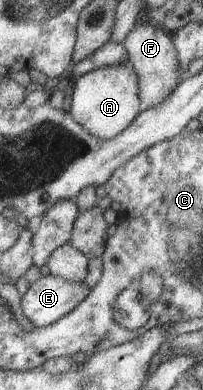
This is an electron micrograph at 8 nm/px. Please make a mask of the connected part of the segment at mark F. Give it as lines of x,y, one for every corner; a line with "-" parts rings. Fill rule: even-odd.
137,21
123,38
122,44
127,52
127,59
131,61
136,73
141,108
153,109
155,105
161,105
165,97
169,97
169,93
184,78
177,65
177,51
171,34
153,22
140,23

